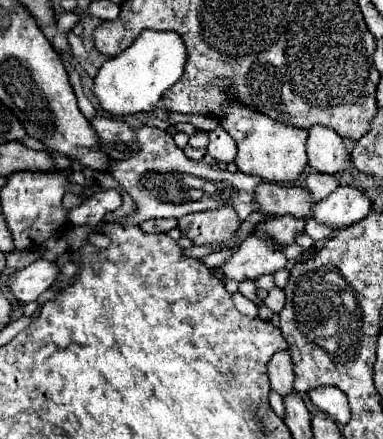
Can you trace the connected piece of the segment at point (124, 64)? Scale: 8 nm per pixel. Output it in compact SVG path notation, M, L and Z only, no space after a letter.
M144 30L140 38L120 52L116 58L108 58L96 78L94 94L100 100L100 106L114 116L128 116L138 112L152 112L162 94L174 86L186 66L186 46L176 32L154 32Z

